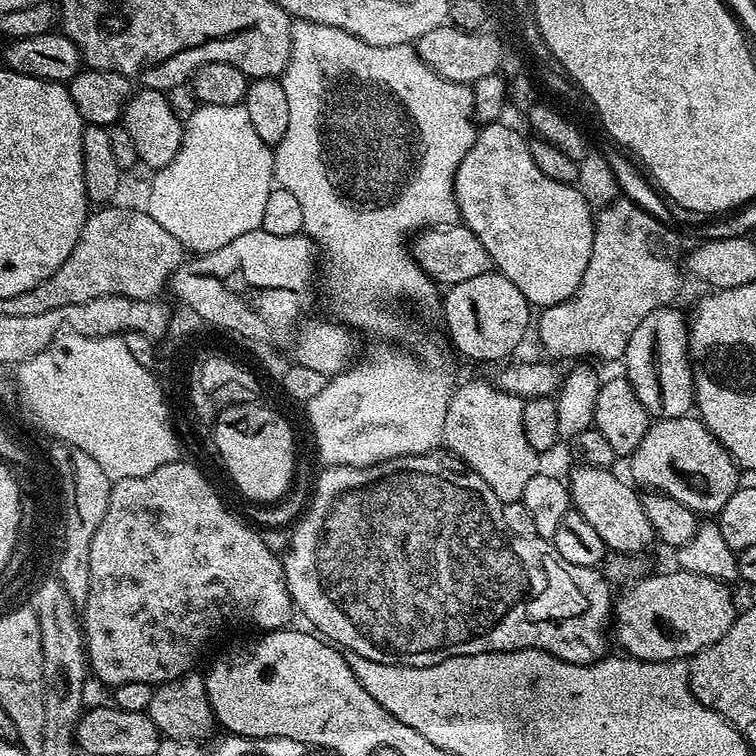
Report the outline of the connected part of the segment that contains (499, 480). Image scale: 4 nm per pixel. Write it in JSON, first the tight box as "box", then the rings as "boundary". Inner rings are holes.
{"box":[443,380,541,503],"boundary":[[[472,380],[455,389],[446,410],[443,447],[457,456],[460,463],[478,473],[485,487],[492,490],[501,503],[520,500],[523,490],[541,469],[541,457],[526,442],[522,430],[524,400],[503,392],[495,383]]]}

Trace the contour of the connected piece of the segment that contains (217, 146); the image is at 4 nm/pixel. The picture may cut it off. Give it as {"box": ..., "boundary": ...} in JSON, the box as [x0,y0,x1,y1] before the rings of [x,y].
{"box":[146,104,274,254],"boundary":[[[200,104],[184,124],[184,141],[178,154],[153,176],[156,177],[148,192],[146,211],[175,236],[185,250],[203,254],[226,246],[226,242],[234,242],[234,238],[242,238],[242,234],[262,228],[266,198],[270,198],[274,187],[274,152],[269,144],[258,138],[254,126],[250,126],[250,114],[246,114],[243,104]]]}

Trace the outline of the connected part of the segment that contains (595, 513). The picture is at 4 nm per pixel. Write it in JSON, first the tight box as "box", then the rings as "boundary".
{"box":[566,467,656,554],"boundary":[[[579,467],[574,469],[572,477],[567,477],[566,480],[568,490],[572,493],[572,508],[580,512],[582,518],[586,518],[586,522],[590,522],[590,526],[594,526],[594,530],[598,530],[605,549],[616,554],[641,554],[640,552],[646,551],[651,544],[654,544],[656,532],[650,526],[650,518],[646,518],[641,493],[639,491],[636,493],[637,489],[627,479],[625,479],[626,481],[619,480],[614,474],[615,471],[606,468]]]}

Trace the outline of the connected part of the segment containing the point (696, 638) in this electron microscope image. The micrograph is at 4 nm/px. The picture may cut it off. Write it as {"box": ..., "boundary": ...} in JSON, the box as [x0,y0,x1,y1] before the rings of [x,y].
{"box":[614,571,738,662],"boundary":[[[675,571],[637,579],[615,597],[614,640],[631,659],[666,662],[697,656],[703,648],[718,642],[736,621],[738,607],[727,583],[721,588],[698,588],[698,574]]]}

